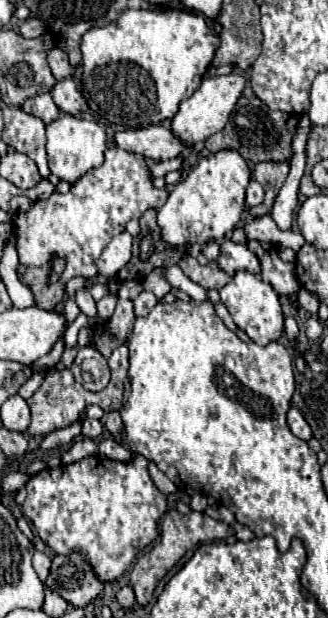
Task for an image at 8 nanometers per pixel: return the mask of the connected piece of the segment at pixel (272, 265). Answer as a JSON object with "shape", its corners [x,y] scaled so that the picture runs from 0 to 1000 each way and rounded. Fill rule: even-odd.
{"shape":[[[759,388],[753,398],[759,398],[759,405],[771,405],[771,411],[796,424],[802,453],[820,456],[851,479],[887,482],[893,476],[905,476],[918,469],[905,447],[899,447],[899,427],[863,424],[851,417],[838,398],[814,398],[814,395],[796,395],[777,388]]]}

